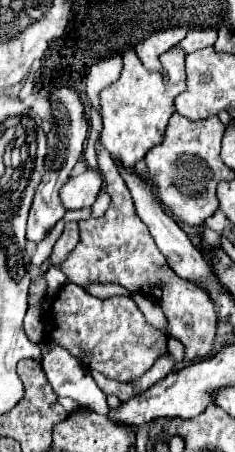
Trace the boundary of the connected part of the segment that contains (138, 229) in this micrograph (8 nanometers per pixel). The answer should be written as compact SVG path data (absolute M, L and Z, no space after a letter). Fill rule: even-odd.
M100 139L96 141L96 157L98 169L104 175L106 189L112 197L110 207L98 219L80 221L80 241L76 249L68 255L68 259L60 265L70 283L80 287L88 283L118 283L132 293L144 293L158 301L166 315L166 335L182 341L186 349L186 361L196 361L206 357L212 351L212 341L216 337L216 311L210 295L198 287L198 283L190 283L168 267L164 255L154 247L154 241L146 229L146 225L138 219L134 211L134 203L126 185L116 169L112 155L102 147Z

